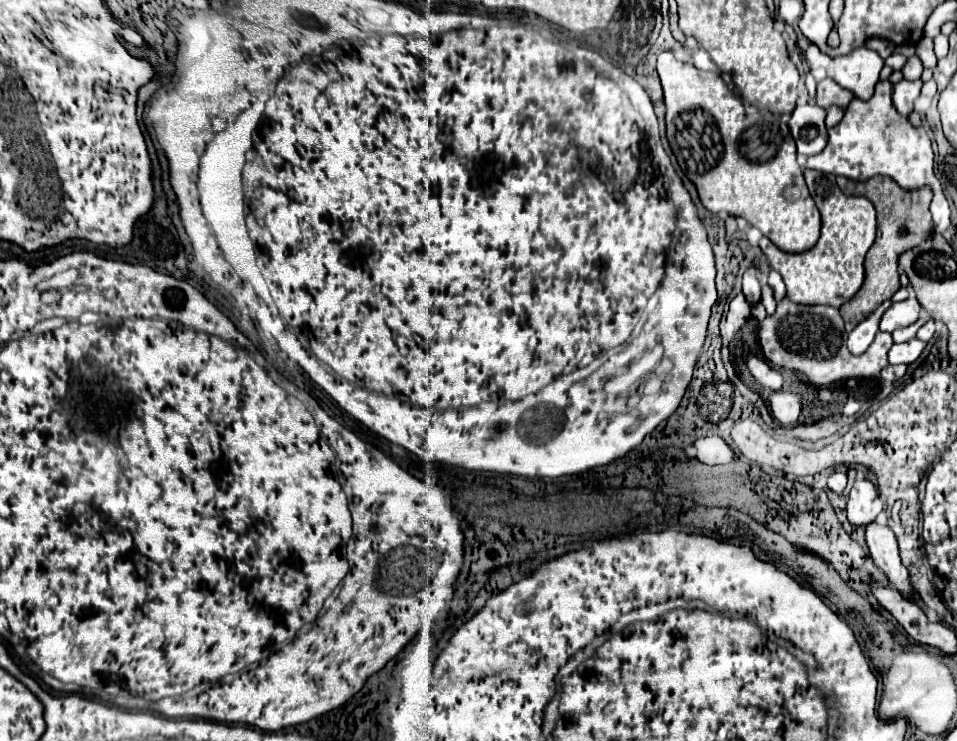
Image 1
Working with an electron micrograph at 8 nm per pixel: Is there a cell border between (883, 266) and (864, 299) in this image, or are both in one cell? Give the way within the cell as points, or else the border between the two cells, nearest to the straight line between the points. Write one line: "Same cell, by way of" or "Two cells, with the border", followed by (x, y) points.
Same cell, by way of (874, 283)

